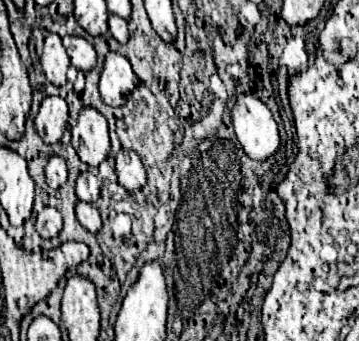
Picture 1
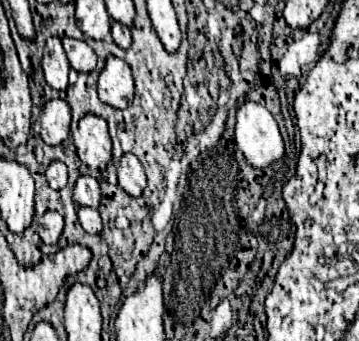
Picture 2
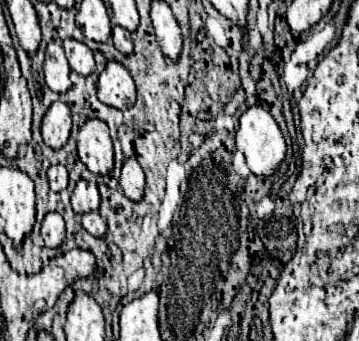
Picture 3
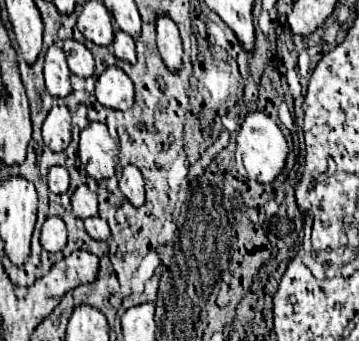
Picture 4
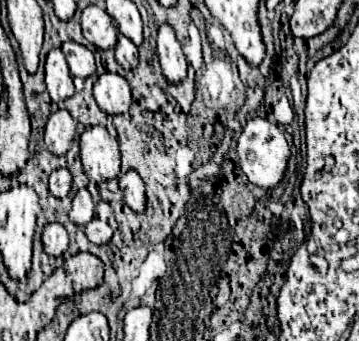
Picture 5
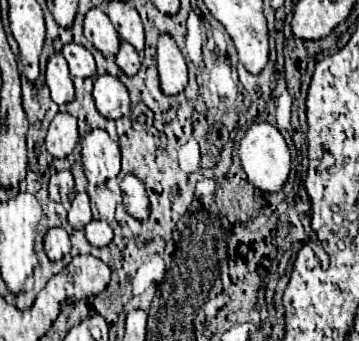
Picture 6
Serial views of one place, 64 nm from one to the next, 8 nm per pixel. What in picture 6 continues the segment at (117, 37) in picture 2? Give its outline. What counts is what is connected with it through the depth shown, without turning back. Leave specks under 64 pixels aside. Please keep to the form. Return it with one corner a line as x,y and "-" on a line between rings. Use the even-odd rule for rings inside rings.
122,42
120,52
116,54
116,64
126,76
136,76
140,70
140,56
128,42

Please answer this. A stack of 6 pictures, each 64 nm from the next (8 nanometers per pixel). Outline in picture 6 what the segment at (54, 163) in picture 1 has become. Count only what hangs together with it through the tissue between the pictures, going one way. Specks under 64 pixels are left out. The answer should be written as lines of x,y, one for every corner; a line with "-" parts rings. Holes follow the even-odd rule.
64,170
64,172
54,172
50,178
50,186
48,186
50,198
54,202
66,202
70,198
70,194
74,192
74,178
72,172

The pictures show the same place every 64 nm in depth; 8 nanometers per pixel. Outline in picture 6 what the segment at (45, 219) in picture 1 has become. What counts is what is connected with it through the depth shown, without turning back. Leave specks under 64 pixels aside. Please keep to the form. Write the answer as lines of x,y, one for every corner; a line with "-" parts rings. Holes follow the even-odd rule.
50,228
44,236
44,250
52,262
62,260
70,252
70,238
64,228

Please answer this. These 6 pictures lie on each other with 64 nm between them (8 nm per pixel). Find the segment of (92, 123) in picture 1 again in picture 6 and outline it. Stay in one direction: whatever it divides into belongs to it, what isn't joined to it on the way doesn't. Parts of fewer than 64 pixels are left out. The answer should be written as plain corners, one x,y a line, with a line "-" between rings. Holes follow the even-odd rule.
92,130
82,140
84,174
92,186
106,184
120,172
120,148
106,130

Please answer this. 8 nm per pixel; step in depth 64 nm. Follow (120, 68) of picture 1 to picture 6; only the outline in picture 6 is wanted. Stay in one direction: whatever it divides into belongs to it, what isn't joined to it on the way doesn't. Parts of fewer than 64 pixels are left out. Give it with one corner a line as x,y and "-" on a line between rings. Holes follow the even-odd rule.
110,74
98,76
98,80
94,82
92,96
98,112
106,120
118,120
130,112
130,96
126,86

